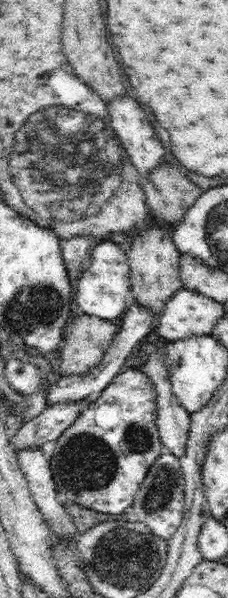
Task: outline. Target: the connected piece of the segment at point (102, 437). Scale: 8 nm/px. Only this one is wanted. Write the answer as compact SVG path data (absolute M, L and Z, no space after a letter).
M132 367L124 368L118 376L115 376L114 380L108 384L108 386L101 392L100 396L88 406L88 410L82 412L78 419L74 421L74 424L67 428L57 439L56 446L53 451L53 455L50 461L51 471L53 474L54 482L58 486L58 490L70 500L70 504L79 504L80 506L98 511L106 514L122 514L126 508L133 506L133 500L136 492L140 490L140 485L146 478L148 469L152 466L152 463L159 457L161 453L161 438L159 437L158 427L156 426L157 419L157 404L156 404L156 391L153 382L150 377L138 369Z

